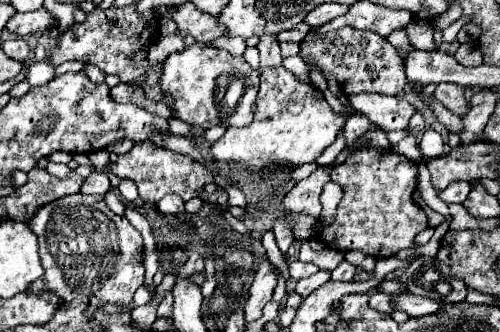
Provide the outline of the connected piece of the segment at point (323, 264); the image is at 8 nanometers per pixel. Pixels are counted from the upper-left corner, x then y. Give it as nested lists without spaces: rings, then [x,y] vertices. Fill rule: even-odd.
[[[302,241],[298,259],[300,261],[310,261],[324,271],[332,271],[340,261],[344,261],[344,253],[338,251],[338,249],[332,249],[332,247],[324,247],[322,251],[312,251],[308,241]]]

